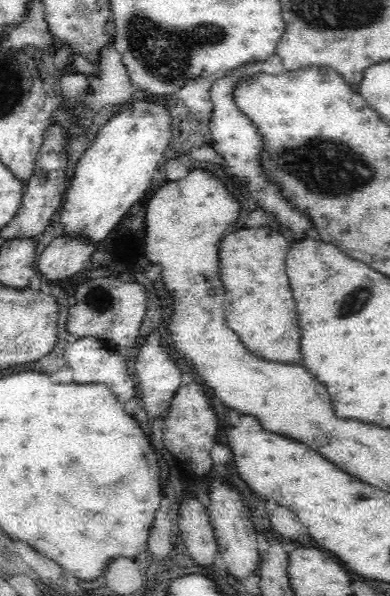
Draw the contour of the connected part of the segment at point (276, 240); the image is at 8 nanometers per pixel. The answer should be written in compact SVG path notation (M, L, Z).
M247 228L227 234L221 240L219 262L223 288L231 300L231 304L225 306L229 328L255 356L276 363L295 365L303 364L299 352L301 330L297 326L295 300L285 274L287 248L289 246L283 236L273 232L271 228Z

